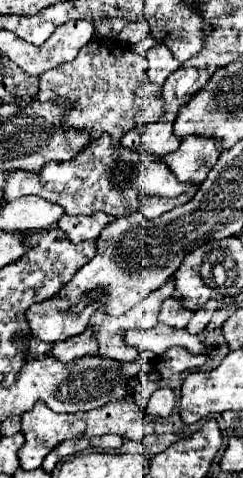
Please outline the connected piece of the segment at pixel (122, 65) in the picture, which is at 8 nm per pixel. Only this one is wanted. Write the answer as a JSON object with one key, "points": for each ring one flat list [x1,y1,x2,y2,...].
{"points":[[91,41,79,51,75,61,53,67,41,75,37,99,61,99,69,105,69,111,63,115,63,129,87,131,91,141,107,133,115,145,121,145,121,137,127,131,139,125,155,123,163,115,161,85,149,81,147,66,146,57,133,53,131,49,119,53,117,47]]}

